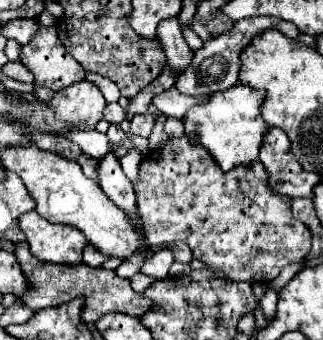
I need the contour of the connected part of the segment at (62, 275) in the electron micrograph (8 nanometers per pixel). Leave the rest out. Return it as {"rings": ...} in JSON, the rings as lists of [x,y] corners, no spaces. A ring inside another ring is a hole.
{"rings":[[[28,242],[16,244],[16,258],[22,266],[22,272],[26,274],[26,278],[32,284],[30,292],[24,294],[20,300],[26,302],[26,306],[30,306],[32,310],[42,310],[46,306],[58,306],[68,300],[74,300],[76,296],[84,296],[86,306],[84,306],[82,320],[86,324],[92,324],[92,322],[100,320],[100,316],[106,316],[110,312],[124,312],[124,314],[140,318],[140,316],[144,316],[144,312],[148,312],[148,308],[152,308],[152,300],[148,300],[140,292],[134,292],[130,286],[130,278],[120,278],[114,270],[106,270],[102,266],[88,268],[86,264],[78,264],[76,268],[60,268],[60,264],[58,266],[44,264],[44,262],[36,260],[36,256],[30,254]]]}

